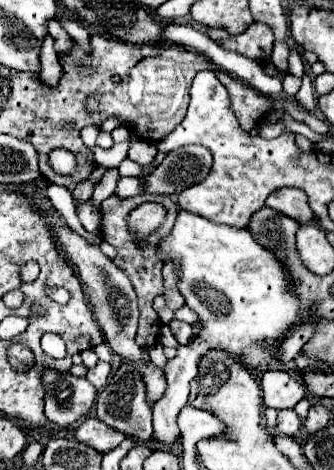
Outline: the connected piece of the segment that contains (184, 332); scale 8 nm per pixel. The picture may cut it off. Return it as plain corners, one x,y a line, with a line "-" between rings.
172,320
168,326
170,326
174,338
178,340
178,344
188,344
192,340
192,336
194,336
194,328
190,324
186,324
186,322

